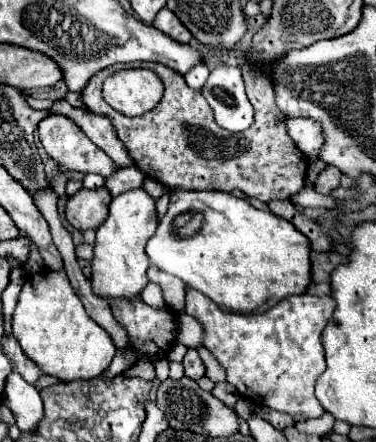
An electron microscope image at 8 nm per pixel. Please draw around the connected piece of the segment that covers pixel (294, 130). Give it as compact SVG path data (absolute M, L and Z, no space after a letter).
M309 118L287 120L287 134L303 150L303 154L315 154L315 152L319 152L321 144L323 144L321 124L315 120L309 120Z

